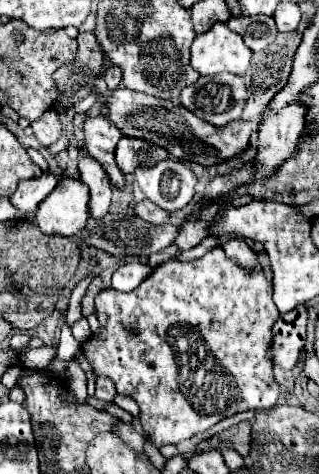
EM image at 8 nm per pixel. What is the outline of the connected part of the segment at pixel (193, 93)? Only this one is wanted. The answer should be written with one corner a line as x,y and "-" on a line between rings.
219,73
219,75
209,75
209,77
199,77
193,85
187,85
181,95
179,101
185,109
189,109
191,113
195,113
197,117
201,117
207,123
213,125
227,125
229,121
241,119
243,115
243,107
247,103
247,87
243,77
239,75
231,75
231,73

